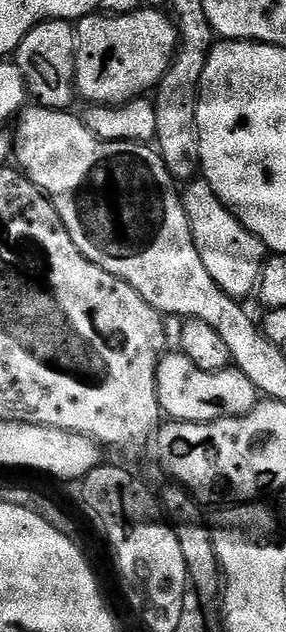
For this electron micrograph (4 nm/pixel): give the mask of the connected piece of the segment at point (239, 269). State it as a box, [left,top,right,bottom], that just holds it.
[180,178,268,302]

